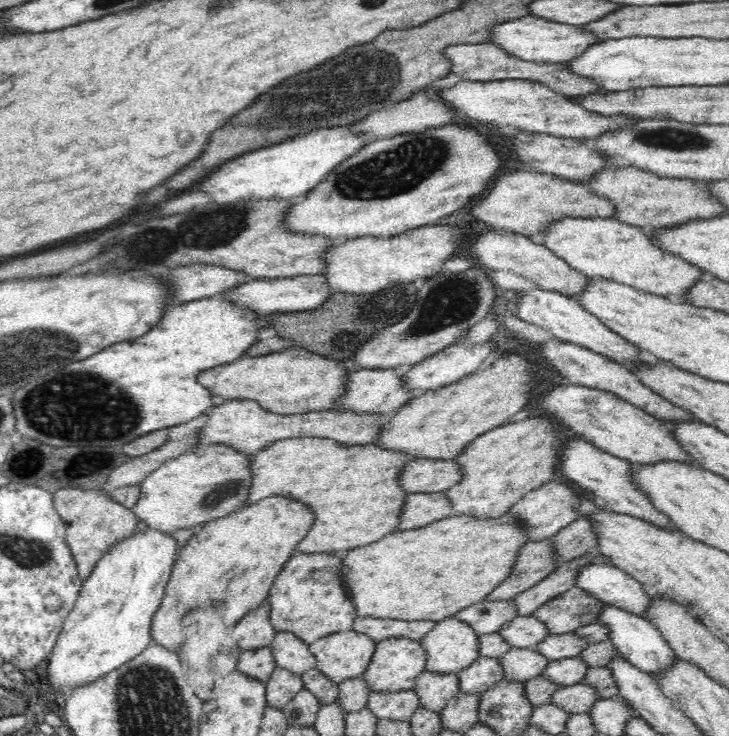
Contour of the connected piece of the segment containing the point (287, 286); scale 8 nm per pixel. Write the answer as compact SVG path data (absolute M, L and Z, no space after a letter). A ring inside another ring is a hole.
M318 273L281 279L250 279L236 288L222 292L220 297L243 308L250 308L261 316L266 316L272 313L318 309L323 302L329 300L331 293L331 290L328 289L328 283L326 283L326 277L322 273Z

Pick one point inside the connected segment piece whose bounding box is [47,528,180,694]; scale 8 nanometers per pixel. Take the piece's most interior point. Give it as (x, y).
(110, 623)

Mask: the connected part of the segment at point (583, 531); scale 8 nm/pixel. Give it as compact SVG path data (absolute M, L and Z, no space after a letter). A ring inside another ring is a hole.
M580 517L552 536L554 551L556 551L554 561L562 564L586 555L590 548L596 547L596 540L598 540L598 531L592 519Z

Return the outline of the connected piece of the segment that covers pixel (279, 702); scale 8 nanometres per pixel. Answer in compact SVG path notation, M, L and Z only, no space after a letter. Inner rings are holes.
M280 667L271 672L265 685L267 706L280 710L303 689L301 675L295 675Z

